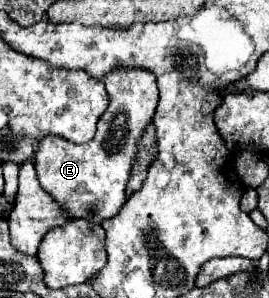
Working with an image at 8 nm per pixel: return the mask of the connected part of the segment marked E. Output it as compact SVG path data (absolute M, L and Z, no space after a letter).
M114 70L104 78L110 104L98 122L96 136L86 144L72 144L50 136L36 152L36 174L42 188L68 212L70 218L88 218L90 222L104 222L116 216L126 200L124 186L130 180L132 164L136 160L138 140L144 128L152 122L158 106L158 88L152 72Z

